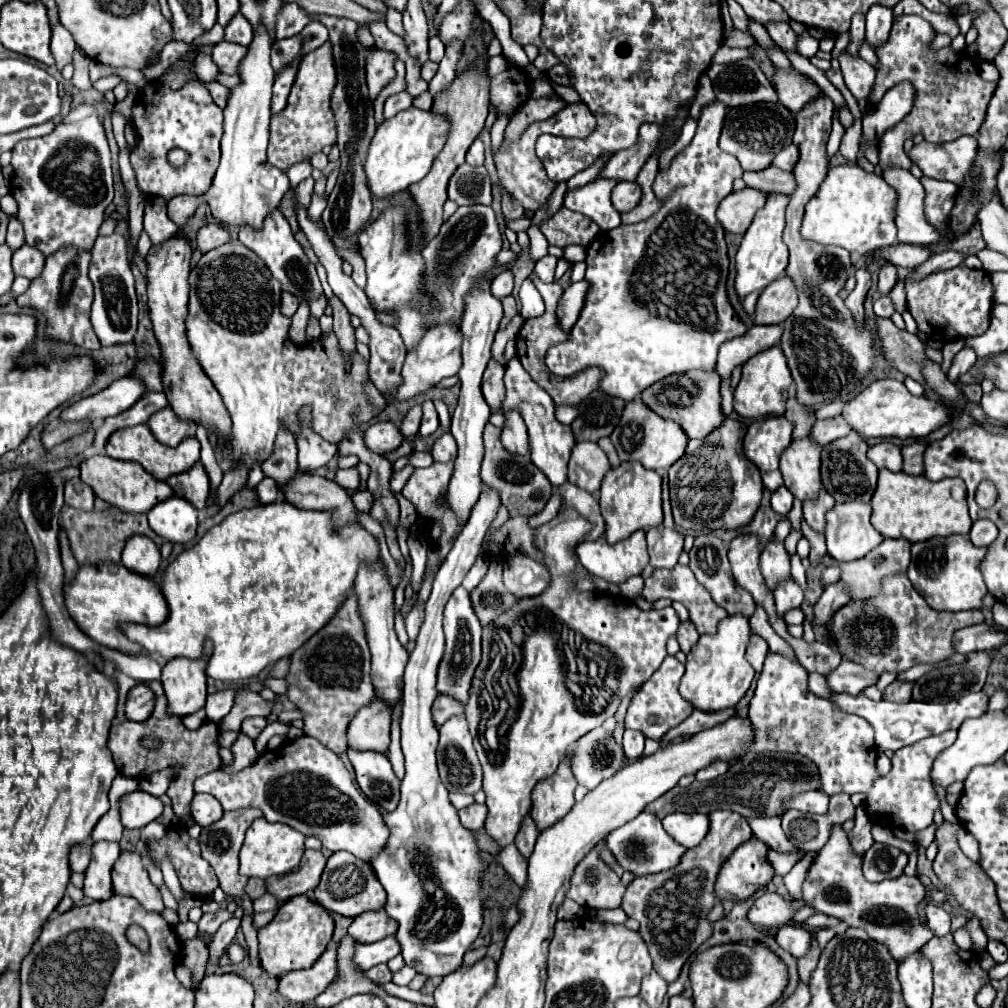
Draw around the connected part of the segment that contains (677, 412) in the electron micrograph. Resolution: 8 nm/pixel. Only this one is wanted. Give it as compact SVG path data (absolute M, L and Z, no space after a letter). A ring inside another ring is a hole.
M688 371L684 375L670 375L668 379L664 379L660 383L654 383L652 387L646 387L640 393L640 397L642 397L644 405L648 405L656 415L660 415L662 419L670 419L670 421L678 423L684 429L684 433L688 435L688 439L704 439L704 437L708 437L726 419L726 415L722 413L722 405L720 405L720 401L722 401L720 375L716 371ZM664 387L668 387L670 397L676 397L674 395L676 389L680 389L678 391L678 399L686 399L690 393L694 393L694 395L690 395L690 403L688 405L684 405L684 401L670 401L666 397L666 393L662 393L662 397L656 397L660 391L664 391ZM680 393L688 393L688 395L682 397Z

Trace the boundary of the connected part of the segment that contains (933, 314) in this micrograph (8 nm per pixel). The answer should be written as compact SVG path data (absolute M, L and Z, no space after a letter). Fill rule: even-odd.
M966 265L936 271L920 281L906 281L907 309L918 323L918 331L928 339L948 343L956 339L982 335L992 319L994 287L990 275L984 269L968 269Z

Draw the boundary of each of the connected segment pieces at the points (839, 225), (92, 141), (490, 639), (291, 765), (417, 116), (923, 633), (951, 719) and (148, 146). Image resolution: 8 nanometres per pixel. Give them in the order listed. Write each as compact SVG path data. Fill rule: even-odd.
M856 163L830 167L818 193L806 205L802 235L804 239L822 245L838 245L858 255L892 245L896 243L896 197L896 191L882 179L882 175L866 173Z
M80 103L54 127L54 131L46 137L24 139L16 143L12 151L12 195L18 201L18 219L24 225L26 243L40 249L44 255L52 255L60 247L84 247L92 249L94 239L98 237L98 229L104 221L104 211L114 199L114 183L112 183L112 165L110 165L110 149L104 135L104 127L98 119L98 111L90 103Z
M560 509L558 515L540 525L534 531L534 543L538 551L544 555L542 563L550 573L550 585L536 597L520 599L512 609L498 615L492 623L482 629L482 661L476 667L476 673L470 683L470 697L466 705L466 719L470 723L470 731L474 737L474 749L484 769L484 785L488 817L484 831L506 847L514 843L514 837L520 829L524 815L530 811L530 793L536 781L546 779L556 773L560 761L570 753L574 741L578 741L588 731L602 725L608 717L612 717L620 705L620 699L634 689L642 687L652 673L662 665L666 653L666 641L672 633L676 633L680 619L672 607L664 607L660 611L642 611L630 599L622 595L602 593L602 591L578 591L576 583L570 579L576 569L576 545L592 531L592 523L584 519L580 513L572 509ZM576 643L604 643L612 655L620 655L620 663L624 663L624 671L620 671L620 695L604 707L604 711L596 711L596 715L584 715L580 707L576 707L576 695L568 689L568 655L578 651Z
M308 735L286 741L280 749L262 753L254 765L236 775L224 771L202 775L194 781L194 791L214 795L224 811L258 807L268 821L286 823L306 837L318 837L330 851L350 851L366 863L384 851L390 837L378 805L368 801L354 785L340 757Z
M414 105L410 109L400 111L392 119L384 119L376 129L364 165L372 195L382 199L426 177L436 155L442 151L448 133L450 133L450 121L444 115L438 115L432 109L424 111Z
M906 573L892 575L882 583L882 595L870 601L850 601L844 609L836 611L832 617L832 635L836 639L836 649L842 657L856 661L876 673L884 671L906 671L916 663L938 663L948 659L952 651L954 631L982 623L984 615L978 609L940 613L932 611L920 593L908 583Z
M982 689L978 693L968 693L960 699L952 699L948 703L922 703L922 701L908 701L908 703L892 703L892 701L872 701L866 695L834 695L832 699L840 709L848 713L856 713L864 717L874 727L874 739L880 751L898 751L906 745L912 745L924 737L940 735L948 729L958 729L964 719L980 717L988 709L988 693Z
M190 81L180 91L172 91L162 83L150 83L138 91L132 123L140 141L138 149L130 155L130 161L144 195L160 195L164 199L182 193L204 195L220 161L222 121L222 109L212 101L208 89L200 81ZM174 147L190 153L188 163L180 169L172 167L166 159L166 153Z

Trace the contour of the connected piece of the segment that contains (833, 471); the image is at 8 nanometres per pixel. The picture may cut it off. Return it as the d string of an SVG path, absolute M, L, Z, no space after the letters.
M850 433L842 439L834 439L828 445L822 447L822 465L820 465L820 479L824 489L836 499L836 503L846 503L846 501L864 501L868 503L874 489L876 489L876 479L878 479L878 467L866 457L868 445L866 441Z

